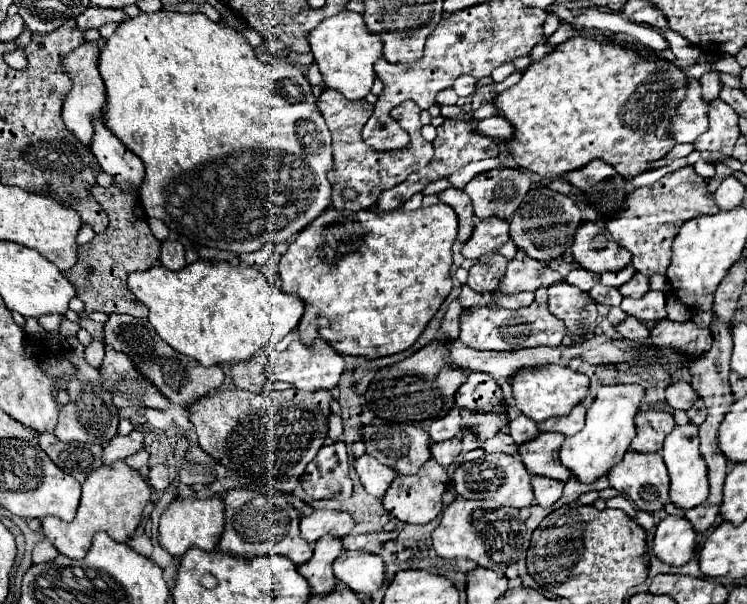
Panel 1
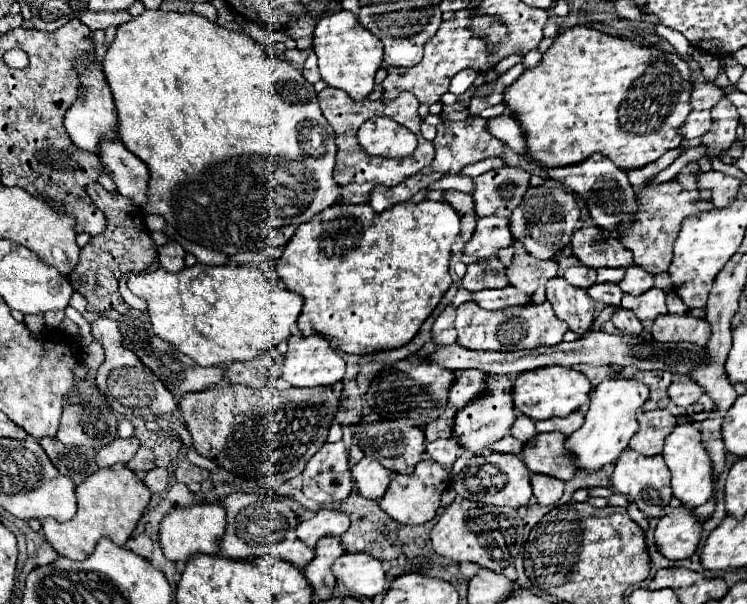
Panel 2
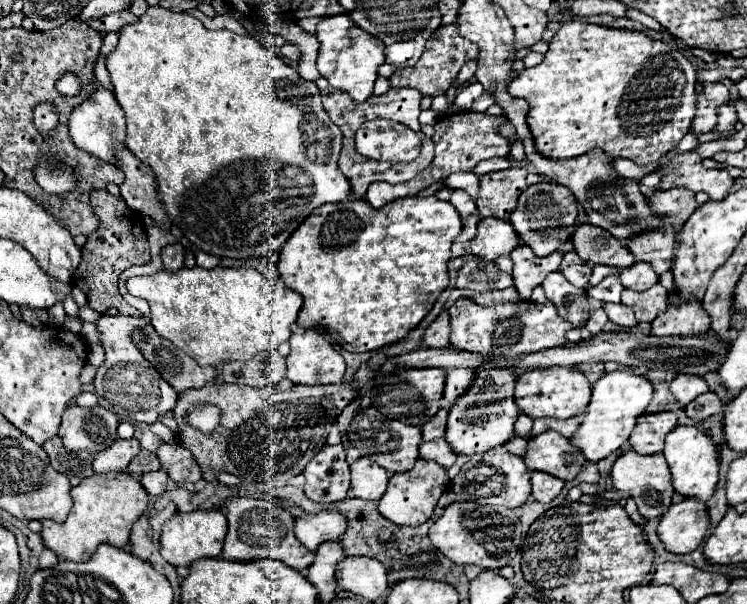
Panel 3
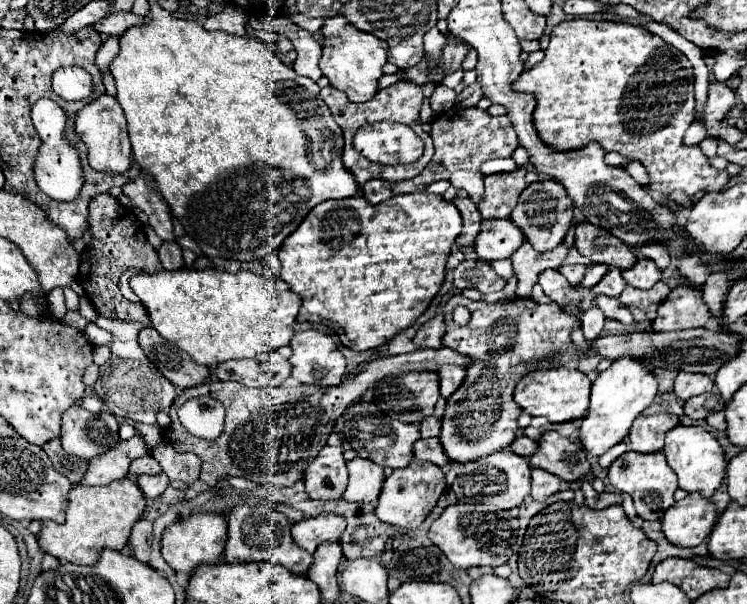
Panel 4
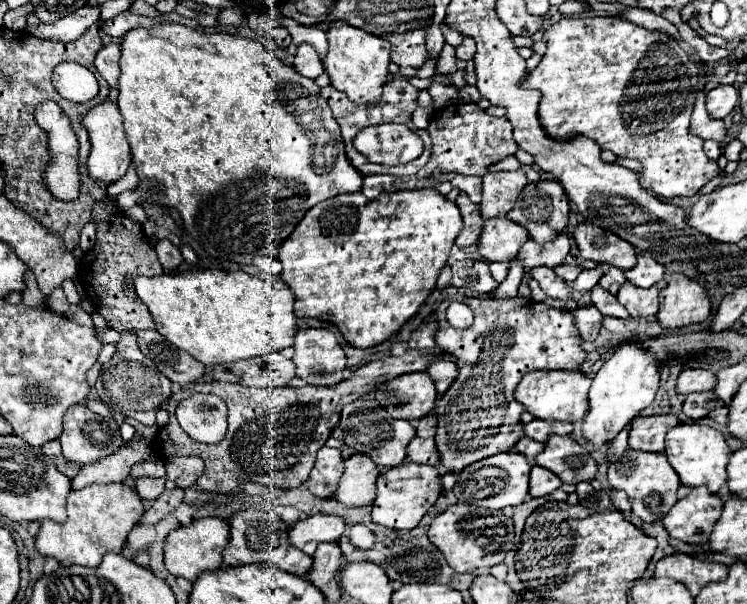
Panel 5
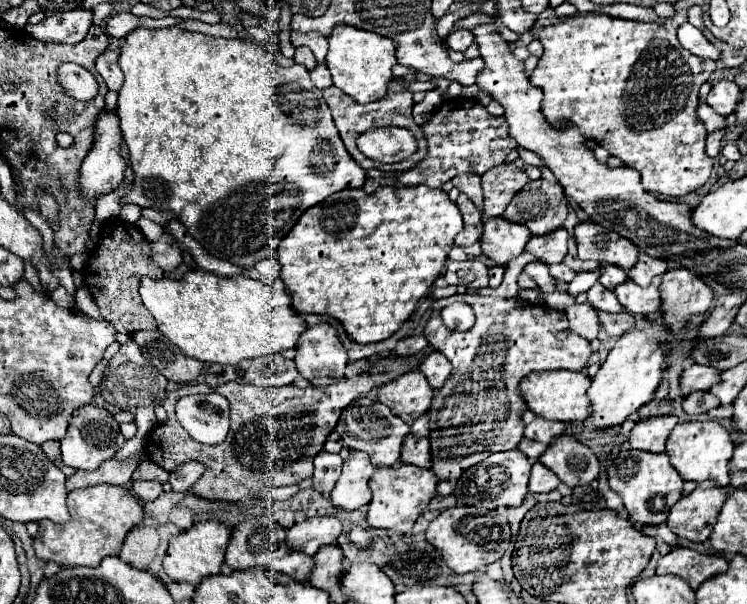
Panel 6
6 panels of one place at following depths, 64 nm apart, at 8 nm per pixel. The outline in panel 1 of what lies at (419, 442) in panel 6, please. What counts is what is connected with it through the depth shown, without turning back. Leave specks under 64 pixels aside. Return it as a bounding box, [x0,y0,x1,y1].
[432,436,462,466]

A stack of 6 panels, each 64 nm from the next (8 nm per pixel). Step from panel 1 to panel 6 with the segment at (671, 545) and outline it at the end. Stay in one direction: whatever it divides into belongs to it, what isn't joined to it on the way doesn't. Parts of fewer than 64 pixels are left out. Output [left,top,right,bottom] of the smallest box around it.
[666,482,726,542]

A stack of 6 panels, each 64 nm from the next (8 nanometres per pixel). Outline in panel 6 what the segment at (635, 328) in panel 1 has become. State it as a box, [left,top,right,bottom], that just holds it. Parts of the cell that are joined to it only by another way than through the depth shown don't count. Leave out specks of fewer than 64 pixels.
[588,282,624,312]

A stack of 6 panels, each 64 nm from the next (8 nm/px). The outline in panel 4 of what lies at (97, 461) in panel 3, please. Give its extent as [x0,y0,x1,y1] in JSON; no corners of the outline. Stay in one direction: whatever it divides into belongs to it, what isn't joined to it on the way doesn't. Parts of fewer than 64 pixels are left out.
[82,436,148,486]

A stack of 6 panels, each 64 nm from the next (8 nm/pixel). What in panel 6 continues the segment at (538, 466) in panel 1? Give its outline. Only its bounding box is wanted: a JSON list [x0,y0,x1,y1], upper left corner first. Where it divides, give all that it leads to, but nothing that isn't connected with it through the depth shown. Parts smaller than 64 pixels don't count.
[538,436,600,488]

